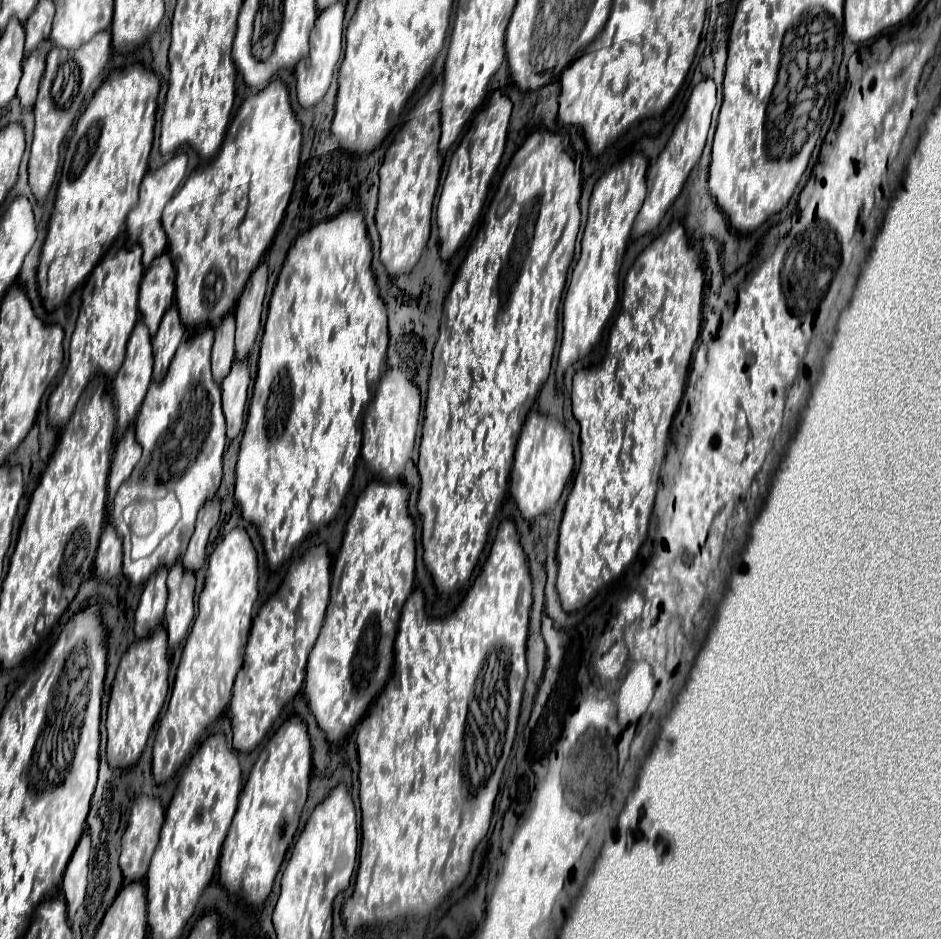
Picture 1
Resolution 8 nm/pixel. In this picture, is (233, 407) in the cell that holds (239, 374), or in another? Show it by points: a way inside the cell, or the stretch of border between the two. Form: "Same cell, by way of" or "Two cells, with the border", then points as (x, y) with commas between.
Same cell, by way of (230, 400)

